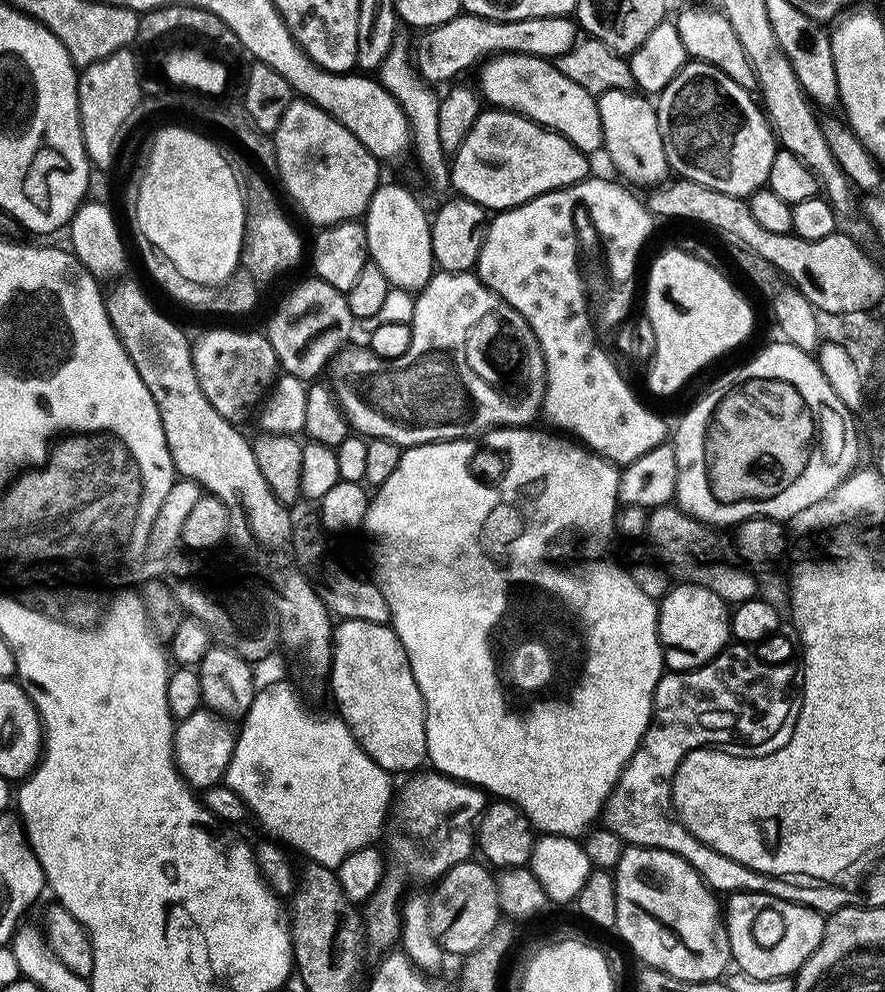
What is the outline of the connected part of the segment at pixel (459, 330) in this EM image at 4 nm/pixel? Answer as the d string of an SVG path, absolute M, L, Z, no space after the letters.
M437 271L432 280L424 287L424 291L419 293L416 300L414 318L410 325L413 341L410 348L397 360L391 361L383 369L382 375L375 381L376 388L370 393L359 388L356 384L344 385L338 391L338 403L344 409L344 415L348 417L348 422L353 433L367 438L369 441L385 440L394 442L402 450L417 448L423 444L441 444L442 442L454 442L455 440L471 440L479 438L485 432L493 432L495 428L526 428L535 425L541 419L544 411L544 391L548 389L548 367L544 361L544 355L540 349L538 338L534 330L514 309L503 300L501 296L496 296L487 286L480 281L479 275L472 272L454 274L453 272Z

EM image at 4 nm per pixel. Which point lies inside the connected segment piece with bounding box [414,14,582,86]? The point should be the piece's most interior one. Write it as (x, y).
(442, 53)

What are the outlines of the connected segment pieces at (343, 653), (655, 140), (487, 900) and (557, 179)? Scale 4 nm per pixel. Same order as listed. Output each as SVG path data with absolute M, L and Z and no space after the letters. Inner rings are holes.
M361 620L343 621L334 632L330 683L332 696L340 707L339 719L348 725L374 763L389 774L412 774L425 767L423 764L428 760L426 702L418 678L414 678L406 646L402 646L393 627Z
M635 91L608 92L599 97L598 103L604 131L604 148L613 166L629 180L629 185L641 184L647 190L663 185L667 181L664 179L670 176L670 169L655 103L647 95Z
M476 863L451 868L439 881L440 889L430 896L434 935L449 957L467 958L474 954L474 950L478 950L502 923L497 877L483 863Z
M484 110L451 161L452 187L463 199L473 200L485 210L493 208L493 213L499 214L520 208L539 196L583 184L590 176L588 160L565 136L549 132L519 112Z

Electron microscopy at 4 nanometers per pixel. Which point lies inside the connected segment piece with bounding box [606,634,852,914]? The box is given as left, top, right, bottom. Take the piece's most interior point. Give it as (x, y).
(737, 706)

